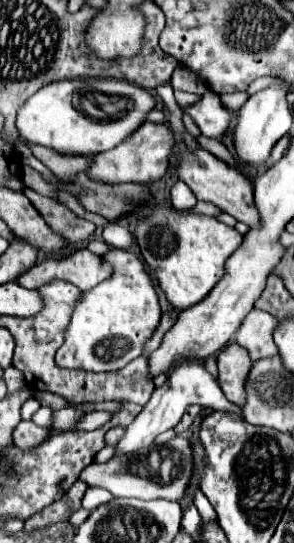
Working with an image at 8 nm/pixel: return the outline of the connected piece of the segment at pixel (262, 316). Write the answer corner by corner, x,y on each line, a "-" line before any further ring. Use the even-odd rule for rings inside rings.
253,308
245,320
241,322
239,330
235,332
235,342
243,346
253,360
275,356
277,346
273,342
273,330
277,326
277,318
265,310

